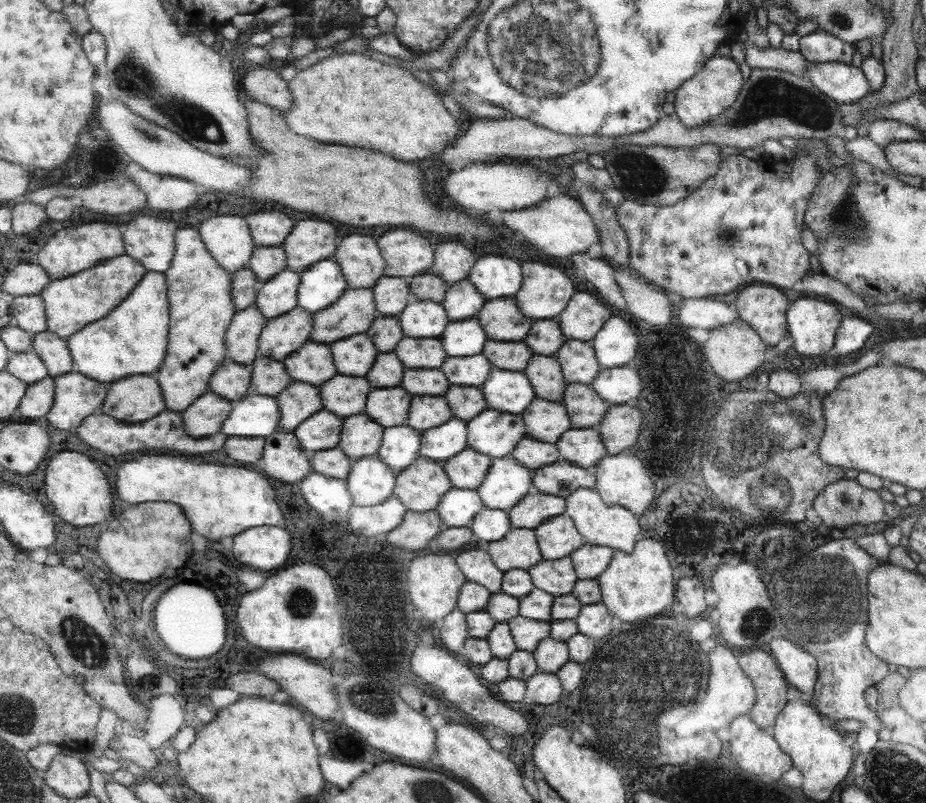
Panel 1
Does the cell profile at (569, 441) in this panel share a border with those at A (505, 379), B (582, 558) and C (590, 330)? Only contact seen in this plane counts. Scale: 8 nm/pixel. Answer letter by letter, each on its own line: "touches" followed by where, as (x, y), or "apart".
A: apart
B: apart
C: apart

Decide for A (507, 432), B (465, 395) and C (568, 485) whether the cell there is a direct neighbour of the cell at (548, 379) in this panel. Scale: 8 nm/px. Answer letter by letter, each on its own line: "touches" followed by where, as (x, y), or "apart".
A: apart
B: apart
C: apart

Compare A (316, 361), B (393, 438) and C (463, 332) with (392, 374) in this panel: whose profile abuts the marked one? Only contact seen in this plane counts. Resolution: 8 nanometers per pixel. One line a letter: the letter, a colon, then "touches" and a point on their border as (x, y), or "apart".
A: apart
B: apart
C: apart

